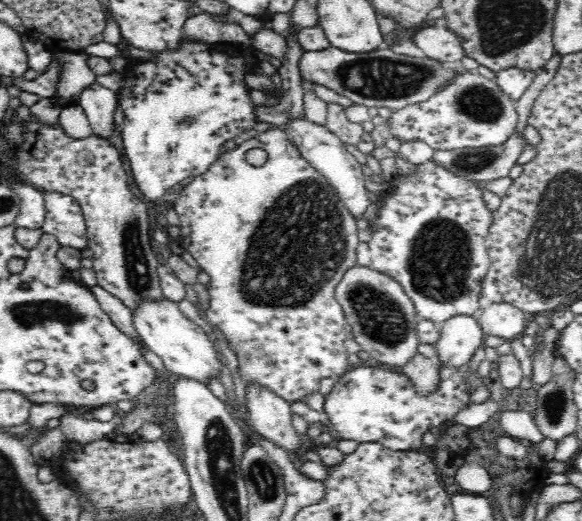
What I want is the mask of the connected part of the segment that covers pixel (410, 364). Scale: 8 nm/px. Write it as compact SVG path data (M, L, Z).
M417 352L407 363L398 369L411 377L413 384L417 386L417 392L423 396L423 394L433 392L437 388L439 380L441 380L438 372L436 372L436 368L438 367L437 360L437 356L427 358L427 356L423 356L423 354Z

